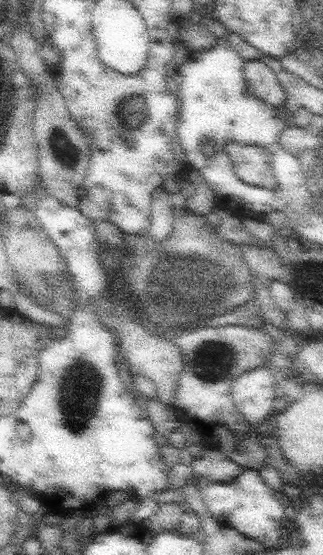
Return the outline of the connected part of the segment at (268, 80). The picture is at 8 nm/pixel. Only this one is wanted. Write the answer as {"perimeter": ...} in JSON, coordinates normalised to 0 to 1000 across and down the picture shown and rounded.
{"perimeter":[[[768,108],[755,115],[755,144],[762,144],[762,155],[780,162],[780,169],[817,180],[824,187],[842,187],[848,195],[885,191],[879,159],[867,155],[848,130],[817,112]]]}

